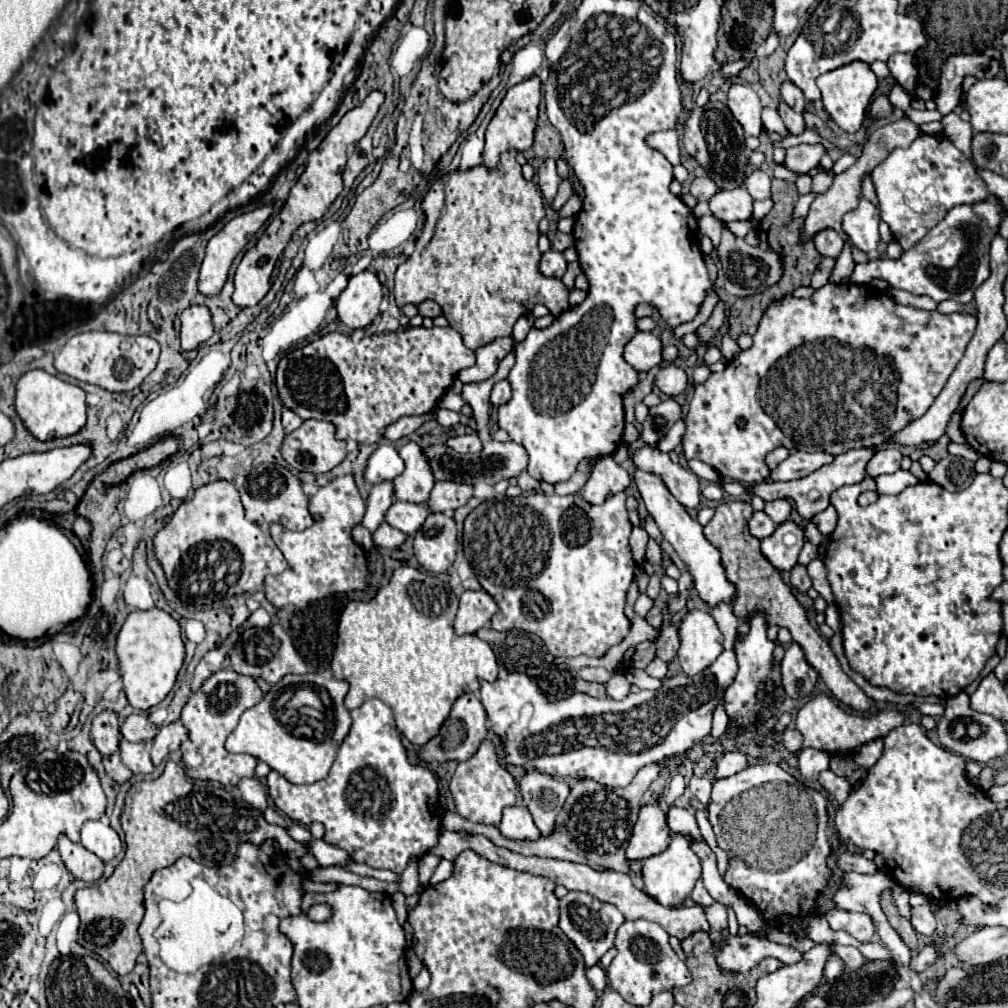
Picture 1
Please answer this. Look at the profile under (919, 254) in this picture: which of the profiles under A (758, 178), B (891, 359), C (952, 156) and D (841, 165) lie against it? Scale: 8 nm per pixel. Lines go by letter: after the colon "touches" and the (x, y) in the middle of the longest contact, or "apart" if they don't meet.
A: apart
B: touches (859, 283)
C: touches (943, 218)
D: apart

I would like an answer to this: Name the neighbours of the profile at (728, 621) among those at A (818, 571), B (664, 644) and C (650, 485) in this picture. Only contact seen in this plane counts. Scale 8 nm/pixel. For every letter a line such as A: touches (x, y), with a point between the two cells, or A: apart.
A: apart
B: apart
C: touches (720, 602)

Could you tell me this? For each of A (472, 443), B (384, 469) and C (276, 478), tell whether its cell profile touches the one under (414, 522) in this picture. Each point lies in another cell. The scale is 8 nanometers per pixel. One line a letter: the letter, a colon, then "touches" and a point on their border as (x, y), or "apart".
A: apart
B: apart
C: apart

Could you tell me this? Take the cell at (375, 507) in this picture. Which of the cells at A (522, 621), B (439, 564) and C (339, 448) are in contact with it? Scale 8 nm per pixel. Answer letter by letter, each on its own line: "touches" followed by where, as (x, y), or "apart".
A: apart
B: apart
C: apart

